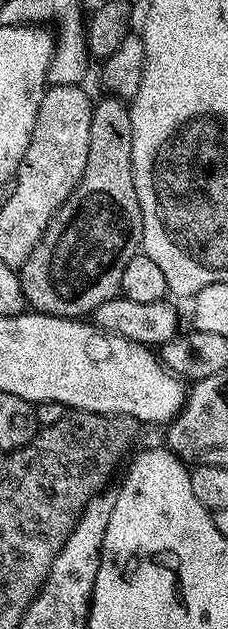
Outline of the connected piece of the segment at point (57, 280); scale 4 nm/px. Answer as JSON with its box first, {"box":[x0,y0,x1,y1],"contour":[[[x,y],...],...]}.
{"box":[19,96,142,319],"contour":[[[104,96],[92,107],[90,116],[90,152],[86,168],[68,199],[50,220],[42,240],[30,252],[24,265],[19,267],[20,283],[25,303],[35,313],[53,314],[59,318],[83,319],[96,310],[98,304],[120,294],[120,281],[127,262],[142,246],[142,208],[134,188],[132,145],[134,128],[129,103],[122,98]]]}

